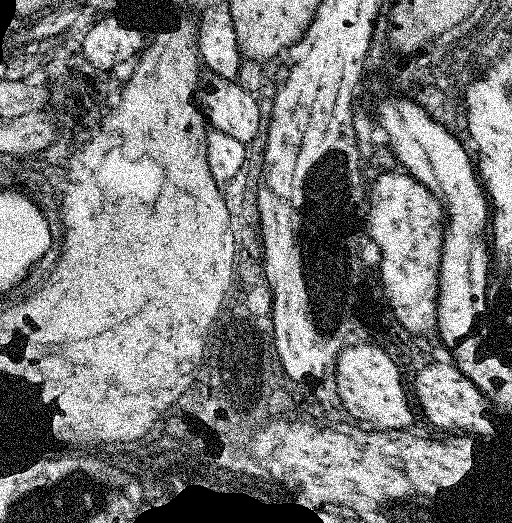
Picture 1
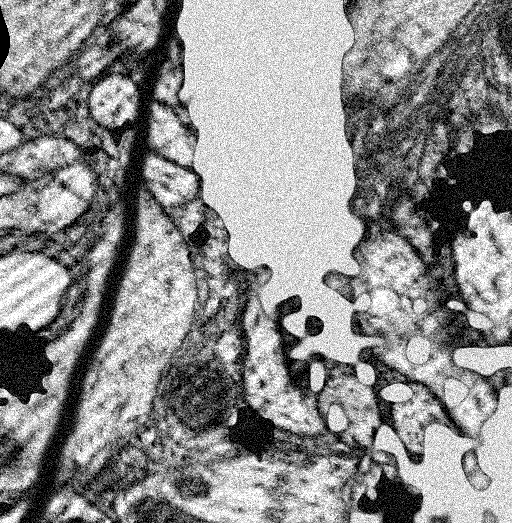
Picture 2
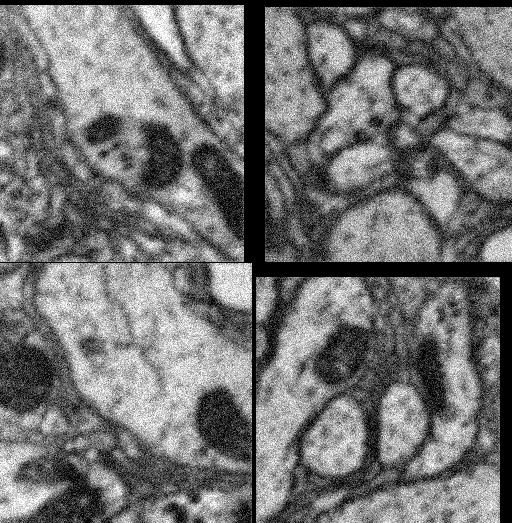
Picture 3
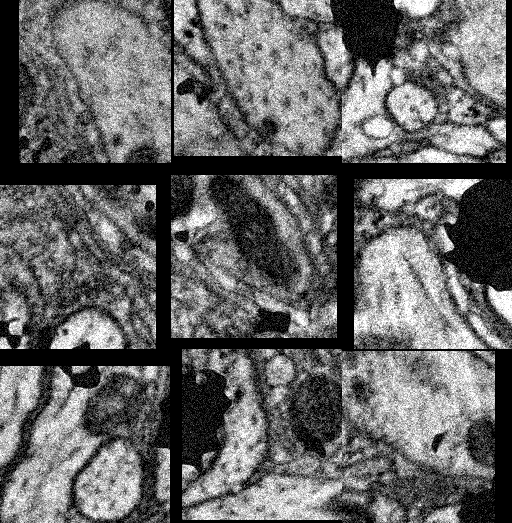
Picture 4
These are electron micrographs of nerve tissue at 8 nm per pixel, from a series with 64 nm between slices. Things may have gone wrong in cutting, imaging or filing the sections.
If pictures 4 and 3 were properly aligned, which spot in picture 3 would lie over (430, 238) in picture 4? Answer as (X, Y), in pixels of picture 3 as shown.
(423, 206)

